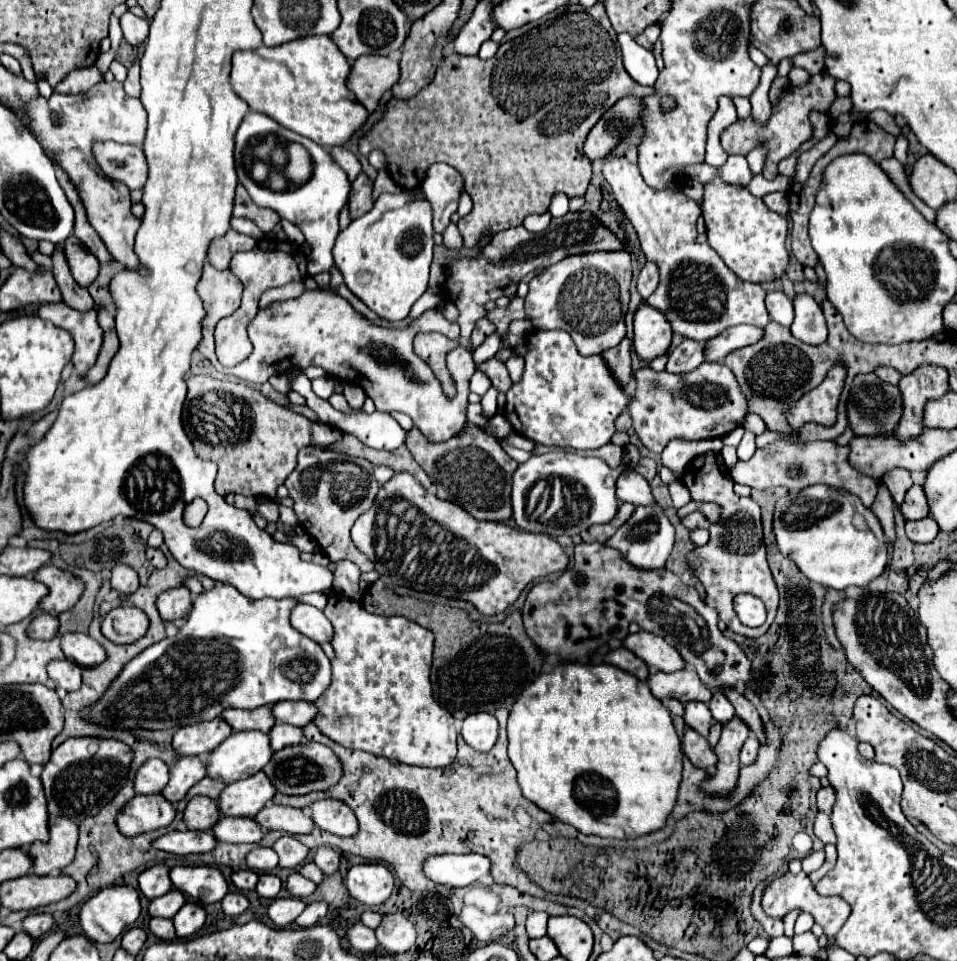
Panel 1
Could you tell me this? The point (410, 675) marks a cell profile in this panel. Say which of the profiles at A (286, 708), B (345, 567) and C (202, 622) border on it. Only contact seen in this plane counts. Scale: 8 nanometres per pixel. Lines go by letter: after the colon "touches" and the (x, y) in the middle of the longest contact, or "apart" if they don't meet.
A: touches (316, 711)
B: touches (346, 596)
C: touches (328, 684)

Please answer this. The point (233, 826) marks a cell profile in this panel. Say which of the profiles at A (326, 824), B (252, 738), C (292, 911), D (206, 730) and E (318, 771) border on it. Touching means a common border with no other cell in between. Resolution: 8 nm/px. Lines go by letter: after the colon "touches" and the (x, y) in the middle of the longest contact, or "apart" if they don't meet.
A: apart
B: apart
C: apart
D: apart
E: apart

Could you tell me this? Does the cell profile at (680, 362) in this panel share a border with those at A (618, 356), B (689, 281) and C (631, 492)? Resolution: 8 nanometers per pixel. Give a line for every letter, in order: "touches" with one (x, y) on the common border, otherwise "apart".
A: apart
B: touches (694, 339)
C: apart

